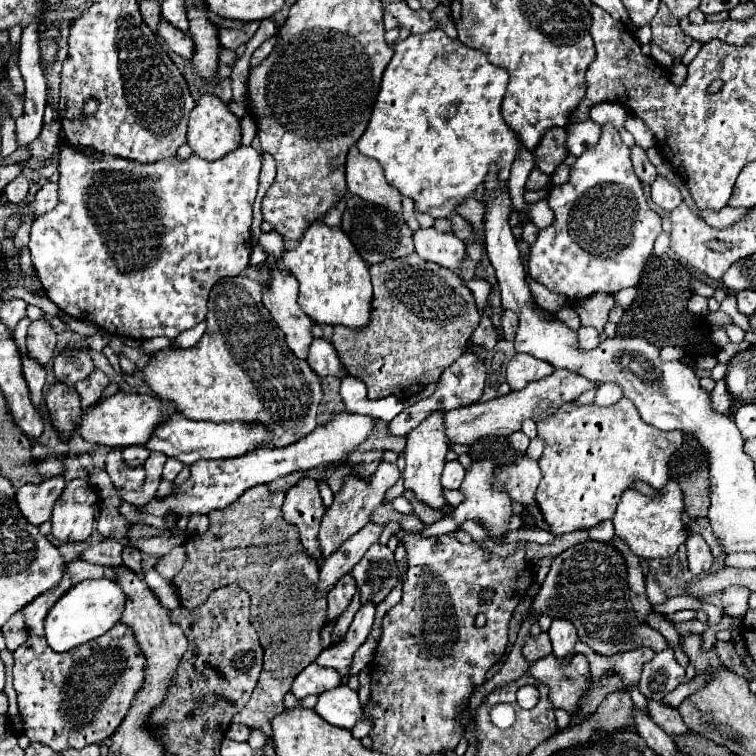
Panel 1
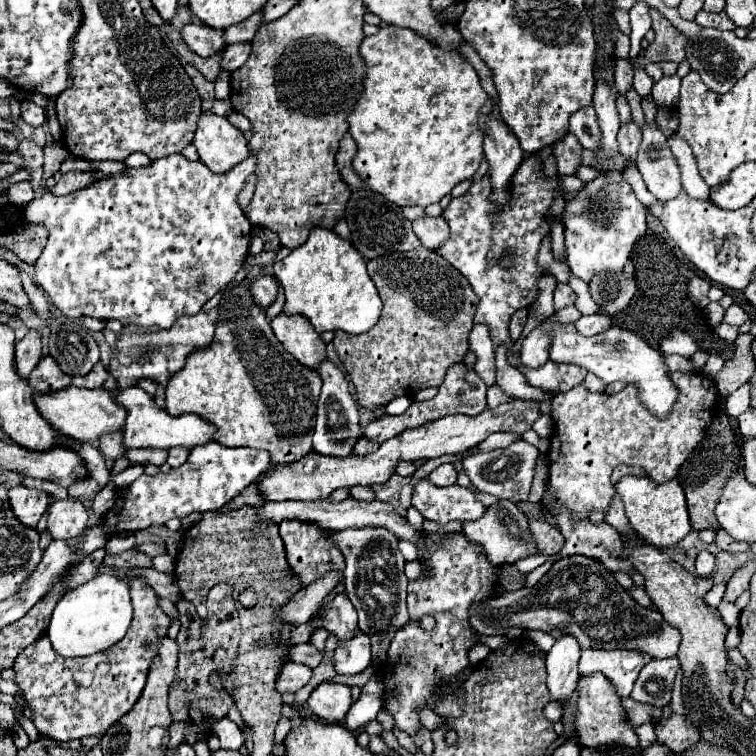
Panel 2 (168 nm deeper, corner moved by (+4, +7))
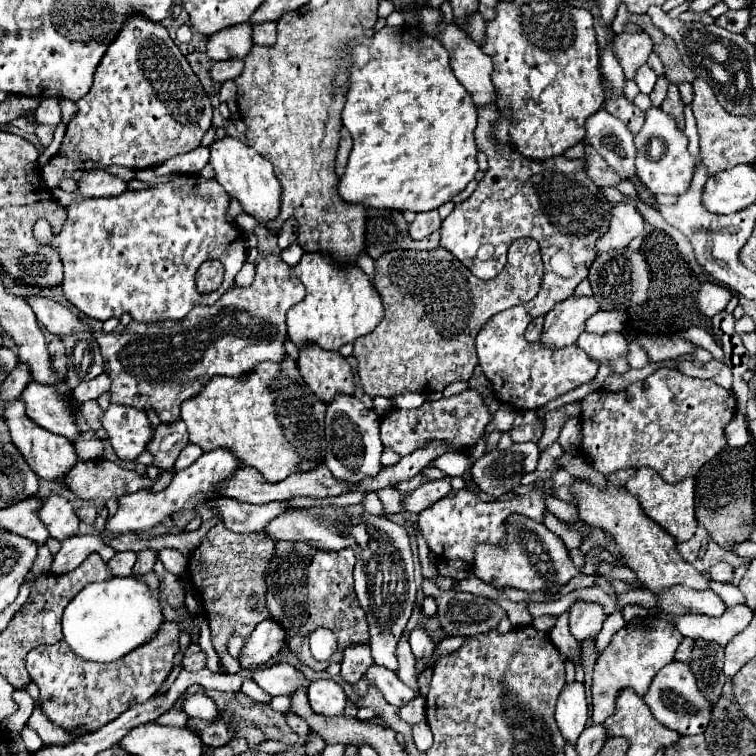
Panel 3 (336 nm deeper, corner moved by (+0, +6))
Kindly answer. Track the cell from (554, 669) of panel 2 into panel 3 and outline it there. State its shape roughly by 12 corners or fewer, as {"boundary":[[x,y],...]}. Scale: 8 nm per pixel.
{"boundary":[[581,683],[565,685],[557,701],[557,725],[575,747],[587,725]]}

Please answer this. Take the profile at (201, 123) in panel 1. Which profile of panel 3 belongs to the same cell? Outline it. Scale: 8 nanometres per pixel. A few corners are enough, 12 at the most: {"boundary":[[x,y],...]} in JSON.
{"boundary":[[235,137],[211,145],[217,183],[263,227],[279,217],[281,183]]}

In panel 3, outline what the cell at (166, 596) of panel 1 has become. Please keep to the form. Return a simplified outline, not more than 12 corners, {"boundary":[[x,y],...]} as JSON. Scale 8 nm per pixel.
{"boundary":[[171,547],[159,551],[165,569],[181,575],[187,559]]}

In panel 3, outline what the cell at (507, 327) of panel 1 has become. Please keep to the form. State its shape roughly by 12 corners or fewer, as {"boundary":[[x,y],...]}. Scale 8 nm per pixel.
{"boundary":[[543,317],[529,323],[525,339],[539,341]]}

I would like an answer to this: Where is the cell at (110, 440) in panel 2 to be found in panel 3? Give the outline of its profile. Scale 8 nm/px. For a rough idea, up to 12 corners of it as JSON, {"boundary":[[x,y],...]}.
{"boundary":[[87,401],[81,405],[85,421],[95,429],[101,439],[107,433],[99,423],[103,409],[97,401]]}

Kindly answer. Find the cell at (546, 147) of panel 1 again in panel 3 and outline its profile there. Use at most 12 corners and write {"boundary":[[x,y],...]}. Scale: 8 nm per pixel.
{"boundary":[[587,145],[587,175],[599,187],[623,181]]}

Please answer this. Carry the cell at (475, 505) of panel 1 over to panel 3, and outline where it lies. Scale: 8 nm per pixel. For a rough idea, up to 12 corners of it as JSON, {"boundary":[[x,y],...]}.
{"boundary":[[507,519],[507,547],[477,547],[495,589],[555,595],[579,571],[545,525]]}

